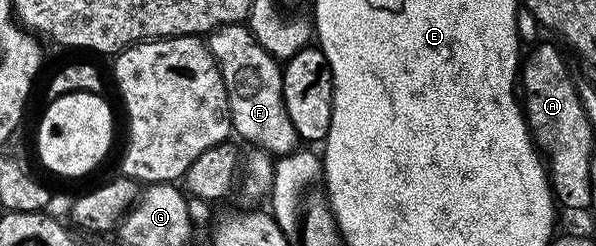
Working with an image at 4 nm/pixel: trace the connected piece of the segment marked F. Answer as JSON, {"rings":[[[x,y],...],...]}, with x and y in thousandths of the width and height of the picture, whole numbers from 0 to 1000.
{"rings":[[[408,93],[356,118],[346,171],[378,337],[393,553],[409,557],[416,593],[443,606],[463,642],[500,610],[505,577],[485,488],[485,451],[478,451],[470,252],[451,224],[451,207],[445,207],[445,191],[431,175],[431,159],[424,159],[421,122]]]}

